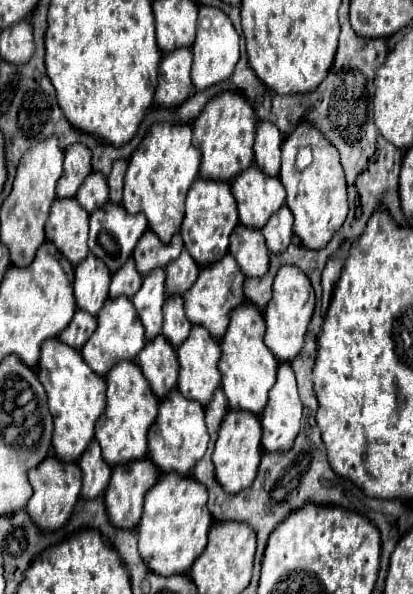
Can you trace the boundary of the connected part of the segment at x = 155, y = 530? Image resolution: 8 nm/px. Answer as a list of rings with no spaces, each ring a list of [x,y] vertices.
[[[164,474],[146,494],[144,514],[138,524],[138,548],[148,568],[160,576],[186,574],[196,556],[204,550],[212,514],[206,506],[208,492],[204,484],[180,474]]]

